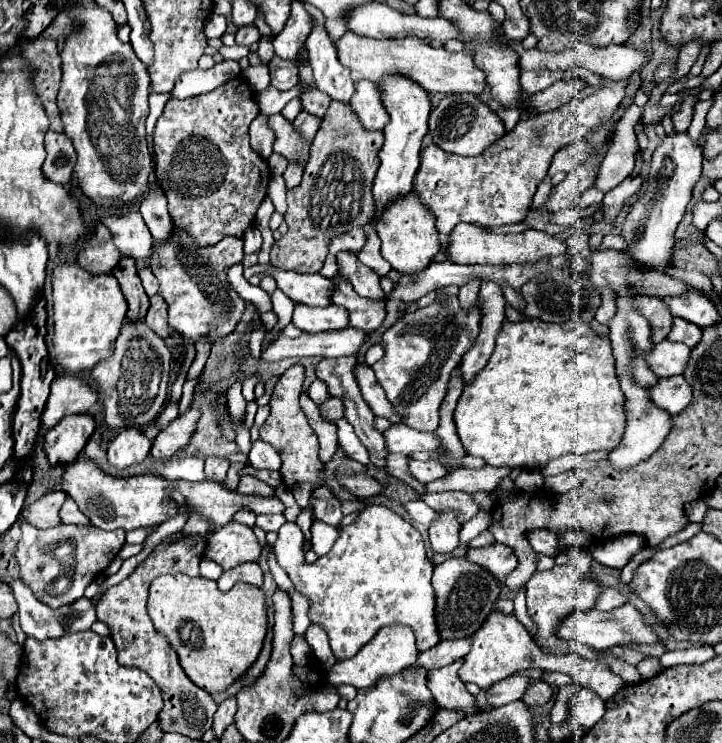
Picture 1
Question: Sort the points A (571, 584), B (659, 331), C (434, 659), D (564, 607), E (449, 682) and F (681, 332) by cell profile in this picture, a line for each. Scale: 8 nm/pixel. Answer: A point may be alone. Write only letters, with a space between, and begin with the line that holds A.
A D
B
C
E
F

